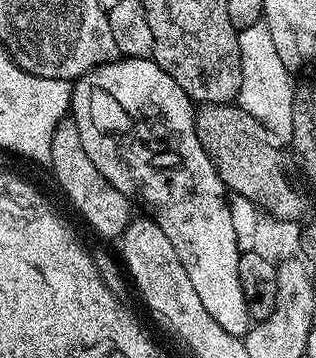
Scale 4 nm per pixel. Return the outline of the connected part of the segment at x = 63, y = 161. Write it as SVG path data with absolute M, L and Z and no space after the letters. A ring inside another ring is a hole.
M64 120L59 123L59 127L53 132L51 147L59 178L62 178L67 190L71 191L75 202L78 202L79 206L83 208L87 218L94 222L100 239L118 239L125 232L127 225L133 221L132 199L126 198L120 190L113 188L113 184L109 184L109 180L105 180L105 176L101 176L101 172L97 172L93 160L89 160L89 156L85 156L85 148L81 148L81 136L70 121Z

